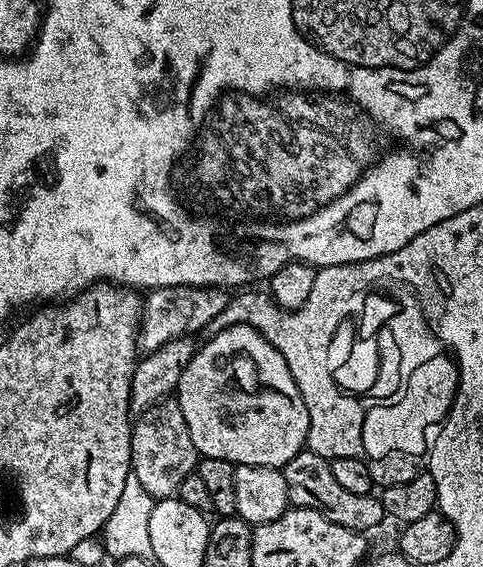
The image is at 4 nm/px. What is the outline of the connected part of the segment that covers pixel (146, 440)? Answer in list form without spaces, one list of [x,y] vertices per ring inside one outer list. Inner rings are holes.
[[[178,398],[162,399],[134,420],[131,428],[131,473],[134,479],[141,481],[145,493],[149,493],[152,499],[170,499],[178,496],[181,481],[193,474],[200,458],[193,445],[193,437],[189,437],[189,425],[185,425],[185,413],[181,413]]]

